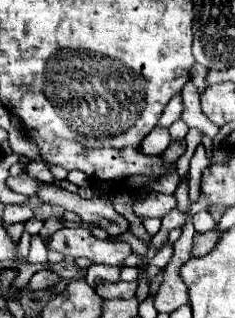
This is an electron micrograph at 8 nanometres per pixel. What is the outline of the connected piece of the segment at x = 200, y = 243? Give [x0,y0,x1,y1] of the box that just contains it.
[193,232,219,256]

